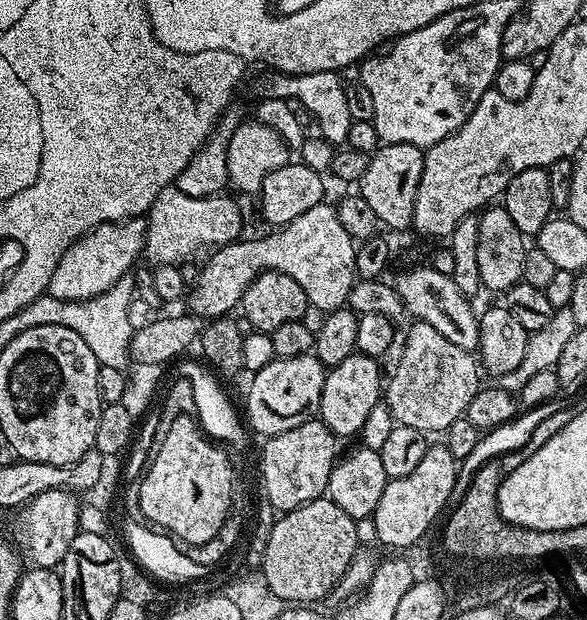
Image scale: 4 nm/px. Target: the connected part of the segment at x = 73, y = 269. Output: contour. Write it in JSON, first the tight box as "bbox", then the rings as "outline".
{"bbox":[47,216,148,302],"outline":[[[144,216],[123,222],[104,222],[100,226],[95,226],[93,230],[83,234],[77,242],[72,243],[70,249],[62,256],[62,260],[58,260],[58,268],[54,268],[54,276],[50,278],[47,293],[67,302],[80,302],[83,298],[95,298],[97,294],[106,292],[119,278],[125,277],[137,265],[136,257],[139,254],[141,257],[147,237],[148,220]]]}

